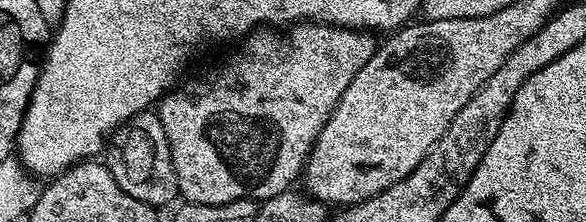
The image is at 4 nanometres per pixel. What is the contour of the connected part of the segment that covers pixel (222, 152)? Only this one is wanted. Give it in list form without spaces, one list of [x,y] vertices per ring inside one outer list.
[[[304,21],[290,25],[288,28],[258,28],[244,35],[242,42],[245,43],[226,62],[221,62],[218,66],[213,66],[210,70],[195,75],[194,78],[186,77],[180,85],[170,90],[161,99],[155,112],[163,124],[165,135],[169,141],[180,197],[185,202],[194,202],[195,204],[231,204],[235,200],[244,198],[264,200],[286,193],[292,187],[289,185],[296,178],[298,181],[302,177],[305,161],[309,159],[309,153],[313,151],[315,140],[321,129],[327,124],[327,120],[335,112],[341,97],[347,92],[347,86],[351,84],[351,80],[355,80],[359,68],[363,68],[363,64],[367,64],[367,60],[371,60],[371,56],[377,51],[379,42],[378,39],[373,38],[376,37],[364,30],[353,30],[350,26],[331,26],[327,22]]]

